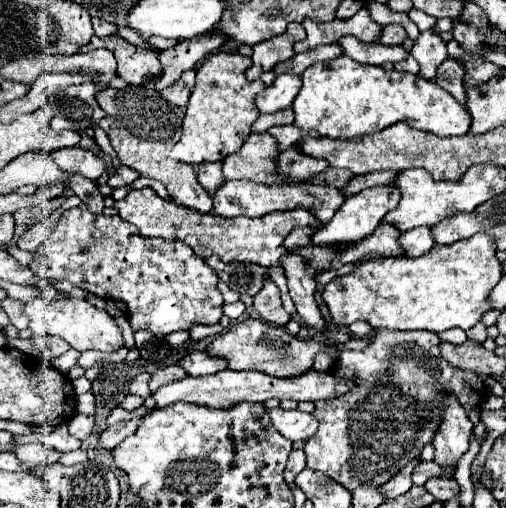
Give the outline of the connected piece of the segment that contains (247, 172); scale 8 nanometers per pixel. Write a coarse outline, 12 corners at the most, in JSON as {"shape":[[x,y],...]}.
{"shape":[[252,133],[224,159],[224,177],[286,185],[274,163],[278,143]]}

